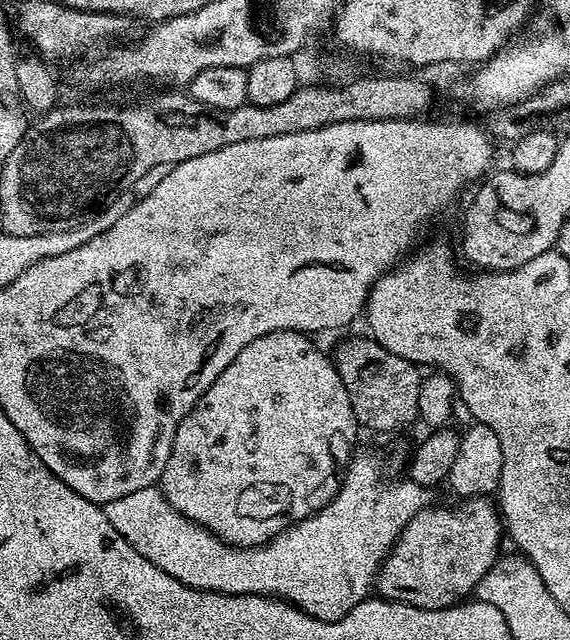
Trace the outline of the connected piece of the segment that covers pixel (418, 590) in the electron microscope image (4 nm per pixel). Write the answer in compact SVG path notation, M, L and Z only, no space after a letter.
M475 496L458 503L455 508L424 508L404 526L378 571L376 592L381 599L440 610L465 601L473 593L500 555L504 525L493 499Z

